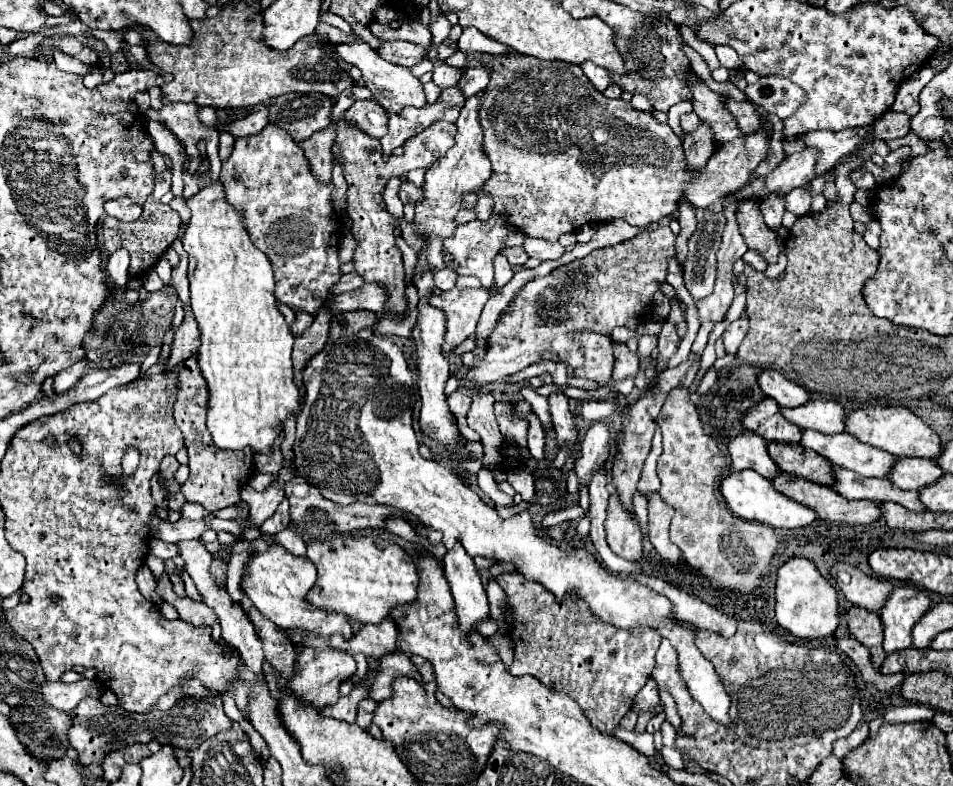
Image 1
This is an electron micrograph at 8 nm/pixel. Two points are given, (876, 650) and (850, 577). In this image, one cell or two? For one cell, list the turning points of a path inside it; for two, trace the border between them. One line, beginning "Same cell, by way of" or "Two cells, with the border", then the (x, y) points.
Two cells, with the border (854, 606), (860, 608), (867, 608), (868, 610), (874, 612), (879, 612)

